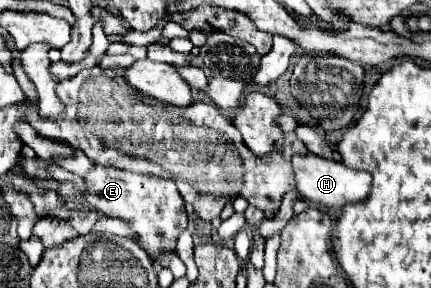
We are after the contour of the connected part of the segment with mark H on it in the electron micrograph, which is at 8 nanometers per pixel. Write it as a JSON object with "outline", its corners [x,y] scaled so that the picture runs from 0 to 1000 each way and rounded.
{"outline":[[[682,538],[677,545],[677,580],[682,580],[682,622],[687,622],[687,663],[705,698],[719,698],[729,712],[747,712],[747,719],[770,719],[770,726],[789,726],[798,712],[812,705],[831,705],[845,698],[858,670],[858,642],[863,642],[863,615],[849,594],[826,594],[803,580],[798,566],[775,566],[770,552],[747,552],[738,538]]]}

